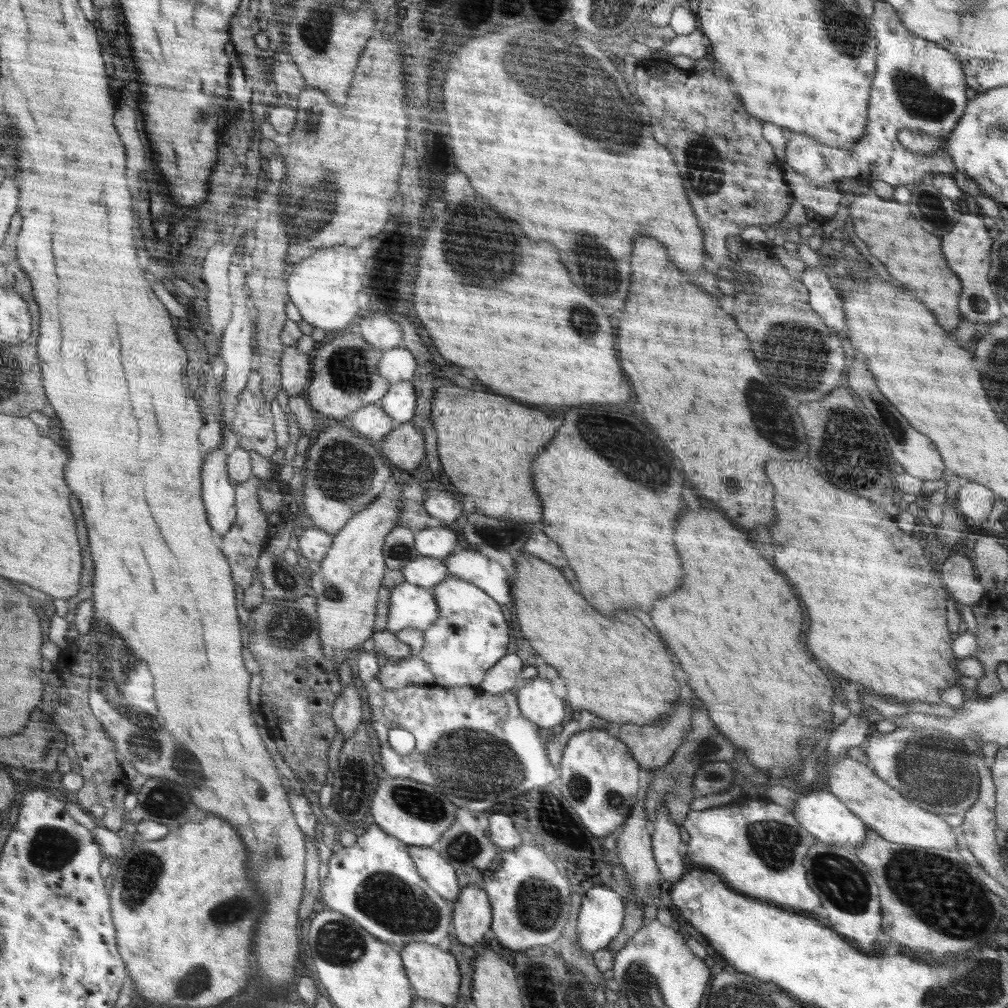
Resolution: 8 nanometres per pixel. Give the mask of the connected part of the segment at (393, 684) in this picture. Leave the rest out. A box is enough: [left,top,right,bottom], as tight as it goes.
[378,654,434,690]

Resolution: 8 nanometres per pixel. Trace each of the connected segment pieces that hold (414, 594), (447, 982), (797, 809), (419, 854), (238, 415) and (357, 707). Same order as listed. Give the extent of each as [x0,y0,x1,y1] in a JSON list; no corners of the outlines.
[[386,581,438,634],[402,942,460,1007],[790,790,868,848],[408,845,461,900],[232,370,278,459],[332,680,364,741]]

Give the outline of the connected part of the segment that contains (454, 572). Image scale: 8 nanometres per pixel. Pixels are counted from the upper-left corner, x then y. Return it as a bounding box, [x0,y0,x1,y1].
[444,550,513,604]

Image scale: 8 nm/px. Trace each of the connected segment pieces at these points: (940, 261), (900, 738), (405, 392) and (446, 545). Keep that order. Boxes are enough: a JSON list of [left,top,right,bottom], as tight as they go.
[[848,187,961,330],[863,727,981,816],[378,382,416,425],[416,526,458,556]]

